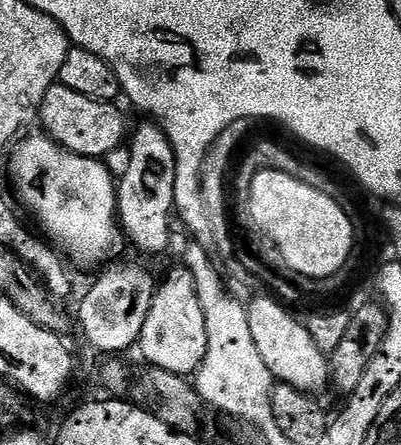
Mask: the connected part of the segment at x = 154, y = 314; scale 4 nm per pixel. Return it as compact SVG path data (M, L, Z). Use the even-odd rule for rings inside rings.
M185 267L178 268L169 270L167 278L160 285L158 283L152 292L149 313L145 315L145 327L141 327L137 350L150 368L190 378L199 370L205 357L205 315L197 300L193 275Z

